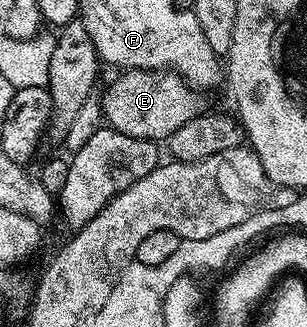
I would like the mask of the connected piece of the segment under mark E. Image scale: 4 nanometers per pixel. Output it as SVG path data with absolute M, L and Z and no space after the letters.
M130 68L122 71L120 75L121 77L111 81L106 86L105 93L99 96L104 123L119 134L165 142L171 134L175 134L175 130L179 130L179 126L183 126L183 122L199 115L198 93L191 90L176 72Z

